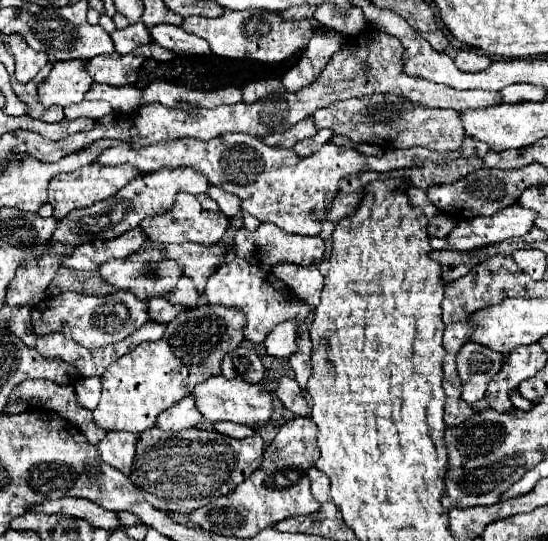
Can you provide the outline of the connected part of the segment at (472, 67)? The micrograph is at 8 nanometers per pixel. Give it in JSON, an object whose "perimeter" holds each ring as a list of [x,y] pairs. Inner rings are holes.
{"perimeter":[[[462,50],[462,52],[458,52],[458,56],[454,58],[454,62],[464,72],[480,72],[480,70],[486,70],[492,60],[486,54],[482,54],[482,52]]]}

